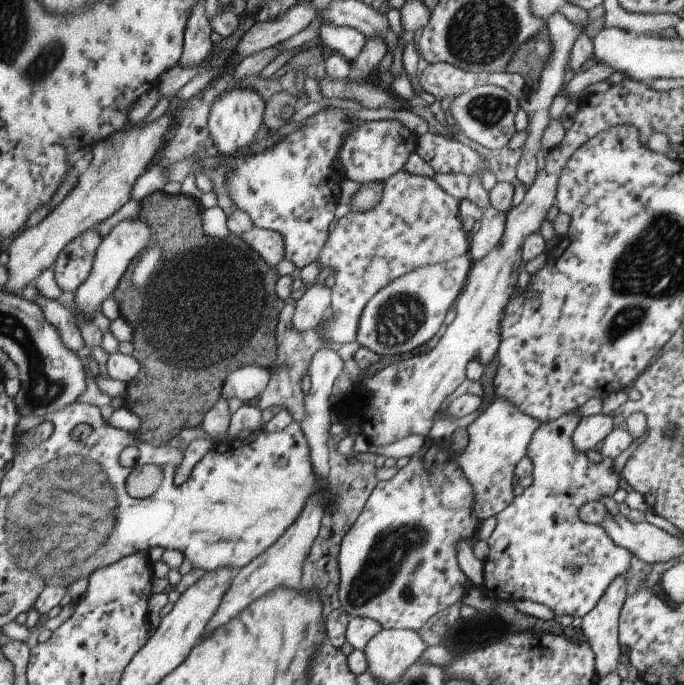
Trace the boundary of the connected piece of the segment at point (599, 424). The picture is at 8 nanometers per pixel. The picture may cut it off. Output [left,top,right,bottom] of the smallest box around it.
[572,413,614,452]

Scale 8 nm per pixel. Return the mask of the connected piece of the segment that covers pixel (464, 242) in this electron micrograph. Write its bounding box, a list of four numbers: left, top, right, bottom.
[316,170,470,344]

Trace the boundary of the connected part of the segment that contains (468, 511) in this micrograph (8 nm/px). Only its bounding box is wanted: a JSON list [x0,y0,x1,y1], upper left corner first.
[338,438,481,629]

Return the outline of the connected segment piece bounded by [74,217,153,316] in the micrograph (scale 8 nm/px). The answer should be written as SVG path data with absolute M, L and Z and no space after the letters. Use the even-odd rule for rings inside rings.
M137 217L133 219L124 219L118 222L108 235L103 238L100 246L95 252L93 258L93 267L88 275L88 278L75 290L75 307L79 308L79 313L86 316L94 314L99 310L100 303L106 300L106 297L114 295L118 290L120 278L124 276L126 268L130 266L130 262L145 251L147 247L153 242L148 224L140 221Z

